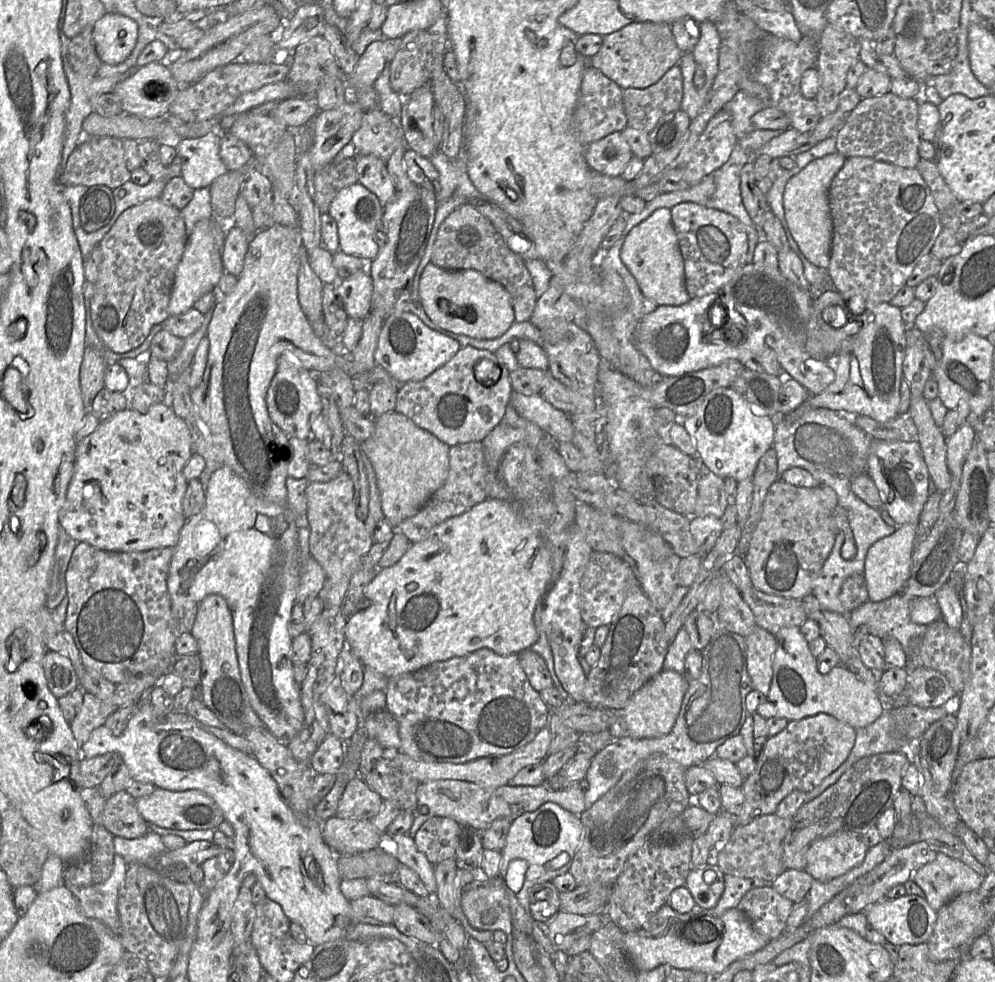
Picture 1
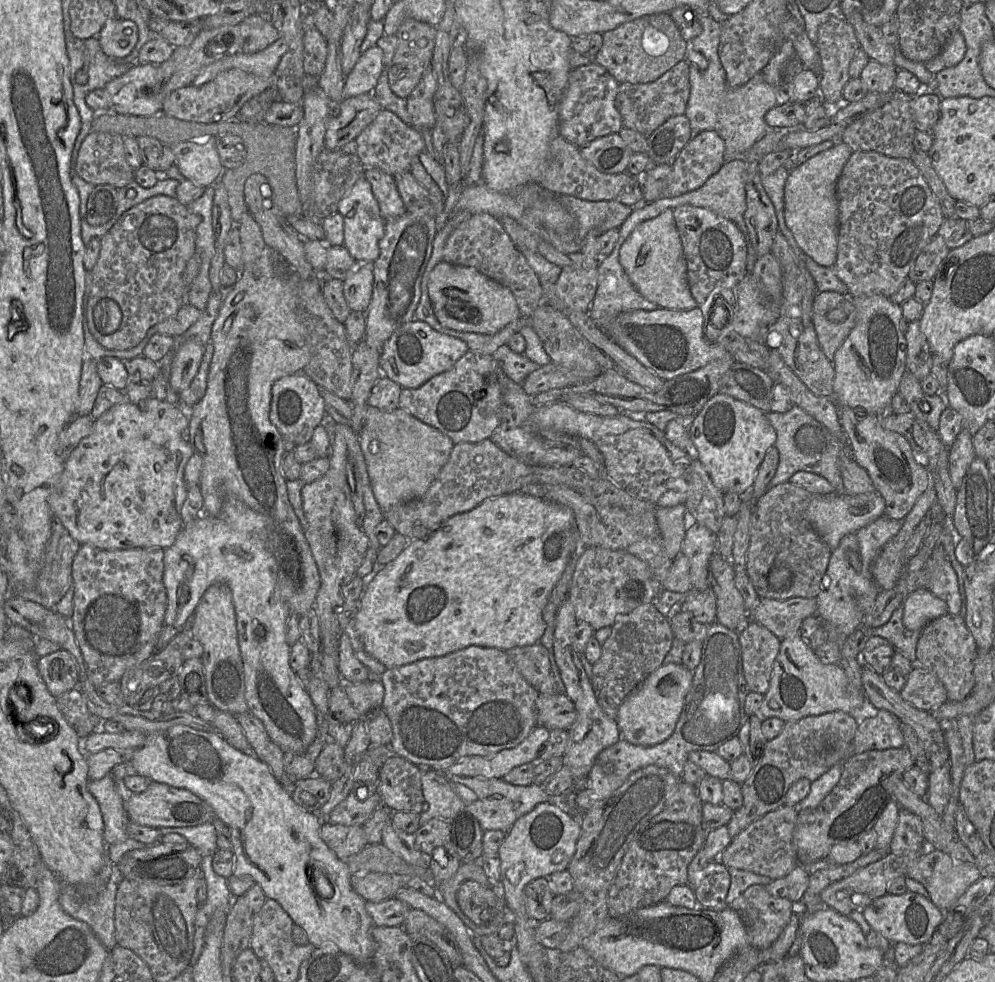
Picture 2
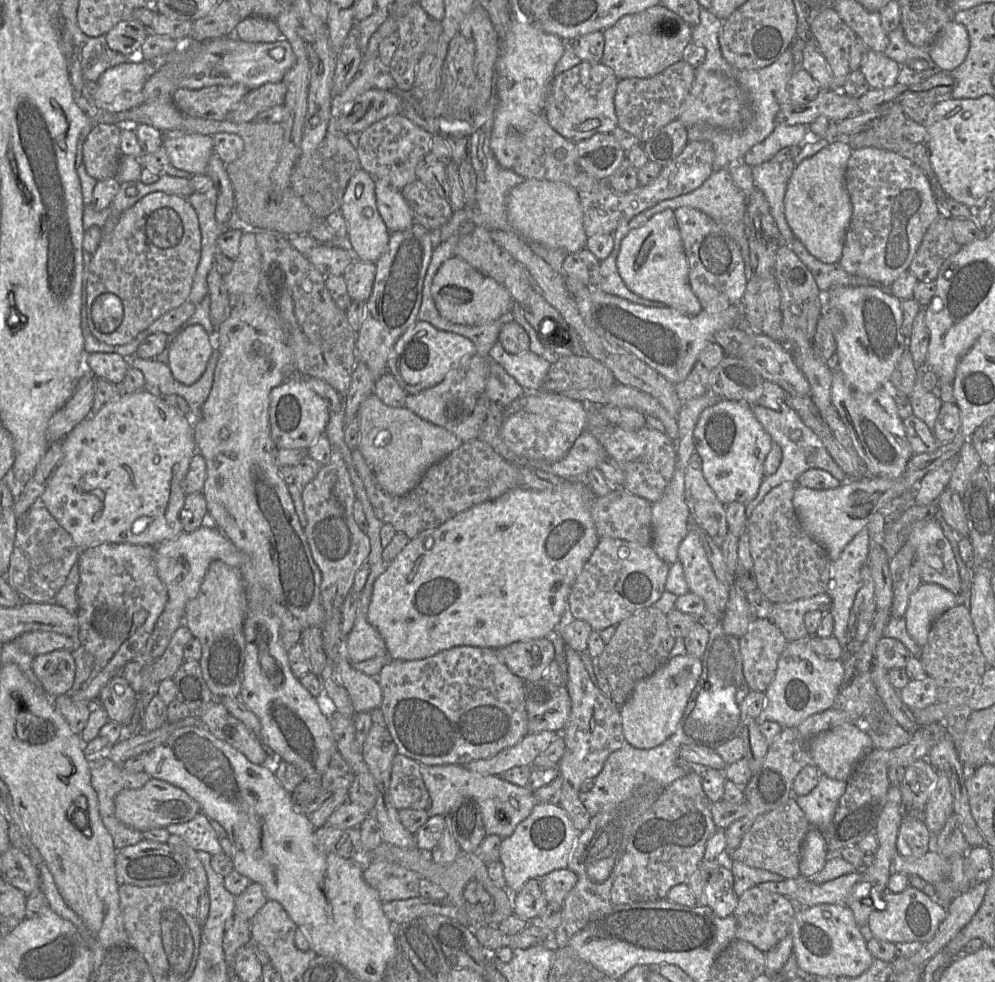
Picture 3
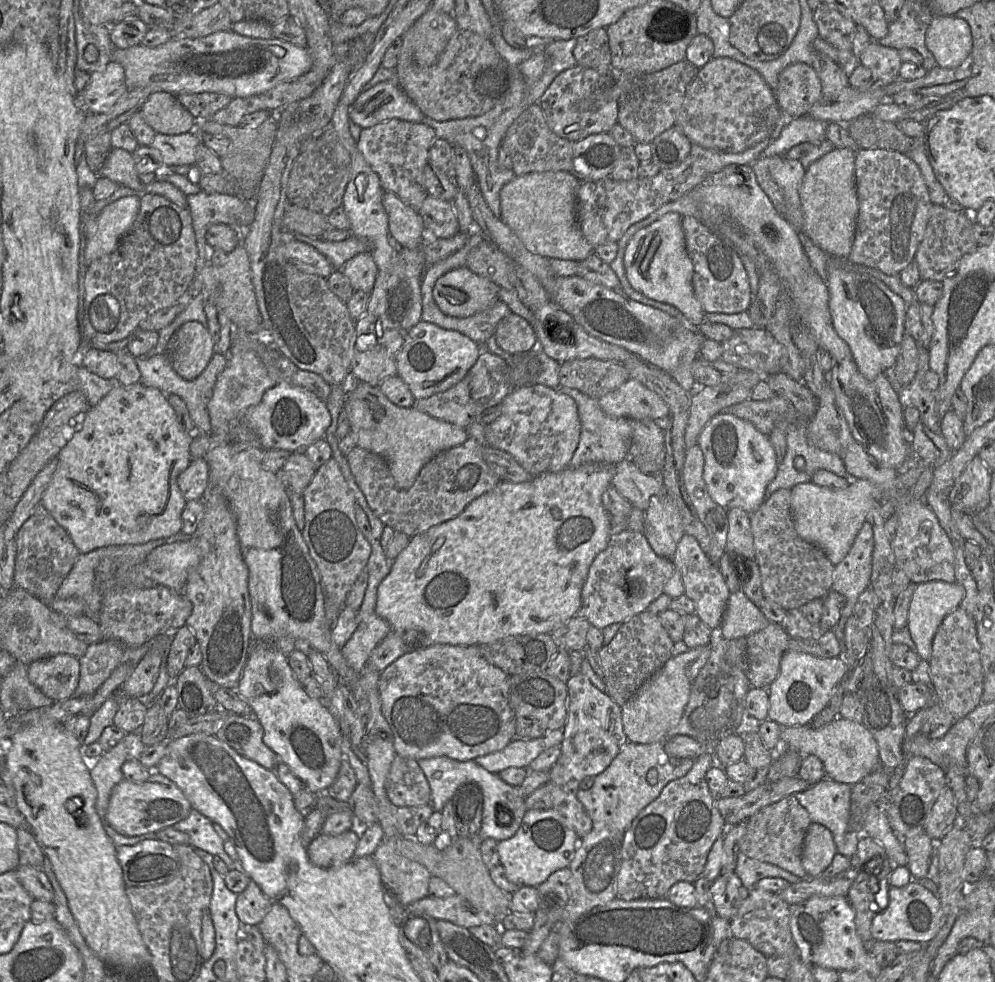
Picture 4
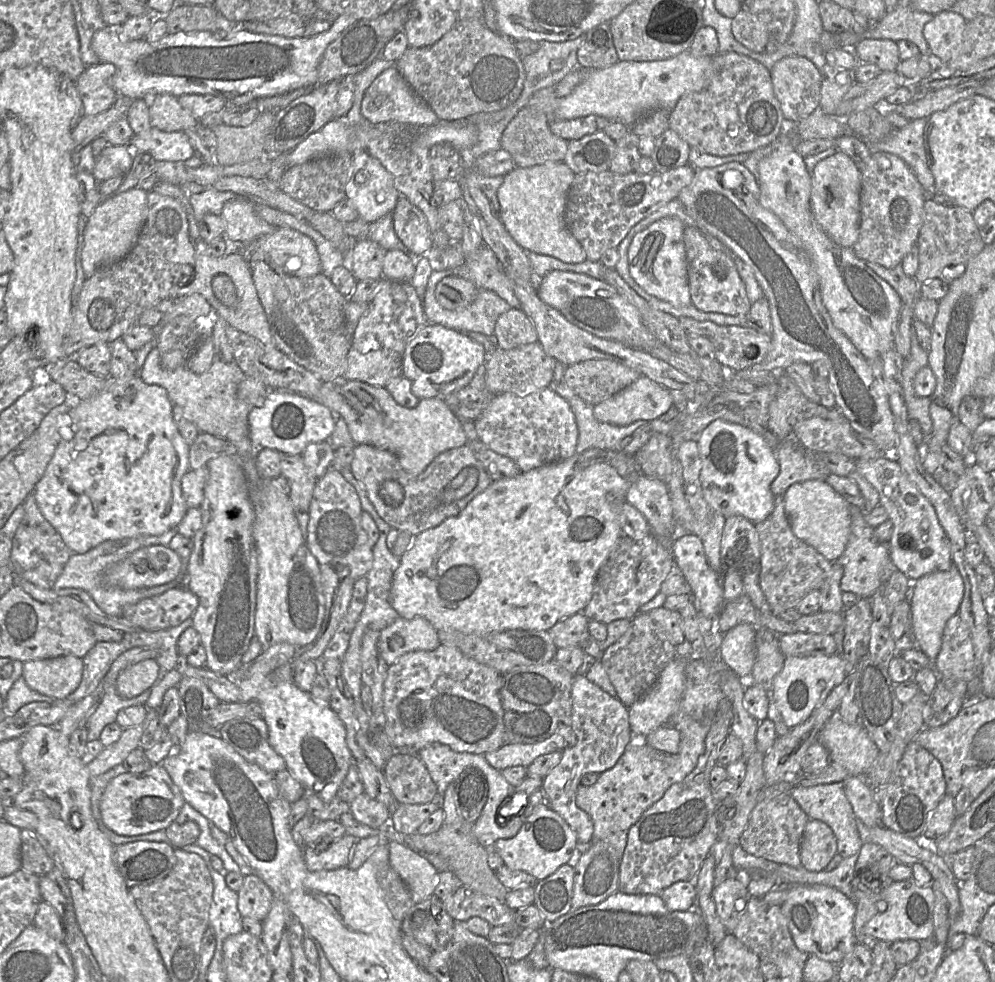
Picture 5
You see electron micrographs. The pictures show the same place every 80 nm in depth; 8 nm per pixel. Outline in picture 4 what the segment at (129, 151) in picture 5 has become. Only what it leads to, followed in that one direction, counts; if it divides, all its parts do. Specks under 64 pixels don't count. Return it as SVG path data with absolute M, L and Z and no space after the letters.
M112 148L98 175L135 190L145 186L136 172L133 153L122 148Z

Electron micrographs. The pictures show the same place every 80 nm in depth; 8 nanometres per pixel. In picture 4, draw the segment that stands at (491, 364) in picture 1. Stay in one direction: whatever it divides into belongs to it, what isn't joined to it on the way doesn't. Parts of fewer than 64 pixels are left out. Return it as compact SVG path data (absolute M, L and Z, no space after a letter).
M469 373L444 392L416 399L413 407L464 429L481 414L470 394Z

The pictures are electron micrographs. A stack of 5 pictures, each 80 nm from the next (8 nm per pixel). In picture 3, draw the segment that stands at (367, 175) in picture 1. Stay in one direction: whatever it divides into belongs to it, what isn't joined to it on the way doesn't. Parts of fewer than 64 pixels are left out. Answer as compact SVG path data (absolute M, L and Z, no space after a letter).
M375 179L375 198L379 214L389 232L405 231L415 223L400 190L386 181Z

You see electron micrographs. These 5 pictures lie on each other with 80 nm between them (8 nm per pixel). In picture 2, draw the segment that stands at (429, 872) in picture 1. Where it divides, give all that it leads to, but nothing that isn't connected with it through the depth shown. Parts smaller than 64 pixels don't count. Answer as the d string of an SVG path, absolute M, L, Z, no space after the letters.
M391 819L382 830L382 844L407 863L429 868L429 856L416 848L414 834L407 834L394 828Z

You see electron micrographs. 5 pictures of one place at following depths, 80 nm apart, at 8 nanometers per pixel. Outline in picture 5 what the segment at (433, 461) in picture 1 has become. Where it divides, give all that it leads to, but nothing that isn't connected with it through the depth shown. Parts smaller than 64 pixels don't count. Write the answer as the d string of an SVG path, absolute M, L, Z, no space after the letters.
M353 379L323 382L315 401L342 417L355 444L368 444L394 453L410 475L420 475L440 453L467 444L463 423L443 397L420 399L414 408L398 404L382 386Z

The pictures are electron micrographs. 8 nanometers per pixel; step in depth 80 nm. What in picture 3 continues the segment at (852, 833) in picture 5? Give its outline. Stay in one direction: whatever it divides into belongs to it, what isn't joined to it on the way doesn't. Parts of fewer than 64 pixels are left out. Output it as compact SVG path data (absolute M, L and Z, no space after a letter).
M821 774L817 785L806 795L792 795L804 811L809 823L826 829L832 822L839 800L846 790L846 781Z

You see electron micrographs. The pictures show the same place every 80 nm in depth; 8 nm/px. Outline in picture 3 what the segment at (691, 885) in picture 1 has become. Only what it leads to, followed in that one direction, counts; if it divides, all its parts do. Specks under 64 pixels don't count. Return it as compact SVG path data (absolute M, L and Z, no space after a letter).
M726 859L716 870L708 874L705 886L705 905L721 918L733 915L739 896L734 891L731 859Z

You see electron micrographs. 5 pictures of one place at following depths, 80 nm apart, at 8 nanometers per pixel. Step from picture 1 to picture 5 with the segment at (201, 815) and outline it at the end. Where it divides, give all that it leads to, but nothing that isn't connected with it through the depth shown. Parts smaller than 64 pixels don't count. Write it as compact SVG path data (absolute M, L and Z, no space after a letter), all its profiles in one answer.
M156 764L143 773L121 772L111 779L100 799L100 812L110 830L123 836L136 836L165 830L176 820L184 802L167 770Z

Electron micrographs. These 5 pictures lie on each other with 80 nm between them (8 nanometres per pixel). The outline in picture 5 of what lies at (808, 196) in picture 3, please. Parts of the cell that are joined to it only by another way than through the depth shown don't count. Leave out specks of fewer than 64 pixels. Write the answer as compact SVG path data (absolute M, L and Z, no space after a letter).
M838 150L818 162L810 176L810 206L814 218L836 244L852 248L860 230L860 169L848 155Z

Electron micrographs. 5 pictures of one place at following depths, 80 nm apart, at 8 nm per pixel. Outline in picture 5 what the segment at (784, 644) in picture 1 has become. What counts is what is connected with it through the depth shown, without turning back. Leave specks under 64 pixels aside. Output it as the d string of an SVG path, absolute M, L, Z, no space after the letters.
M838 655L831 656L804 656L786 657L782 670L773 680L771 689L771 703L781 715L783 722L789 728L806 721L827 698L828 694L838 686L845 678L845 664Z

